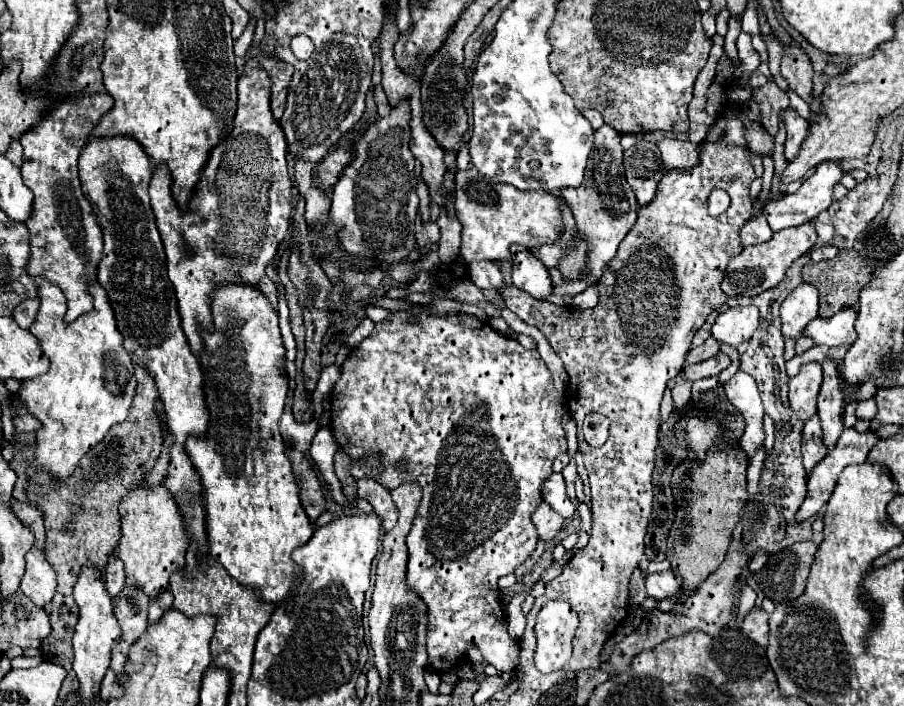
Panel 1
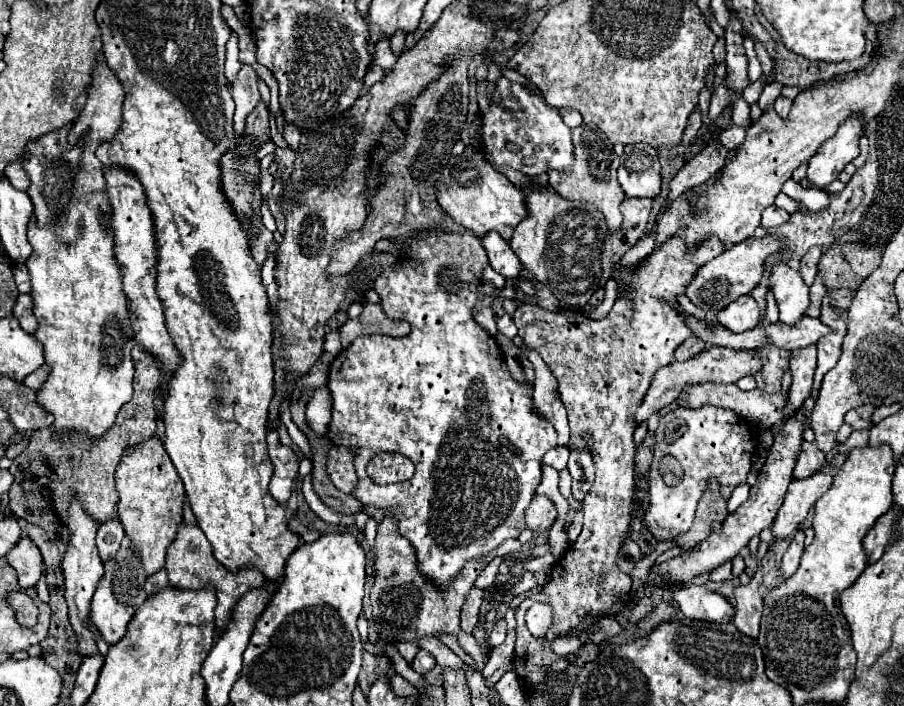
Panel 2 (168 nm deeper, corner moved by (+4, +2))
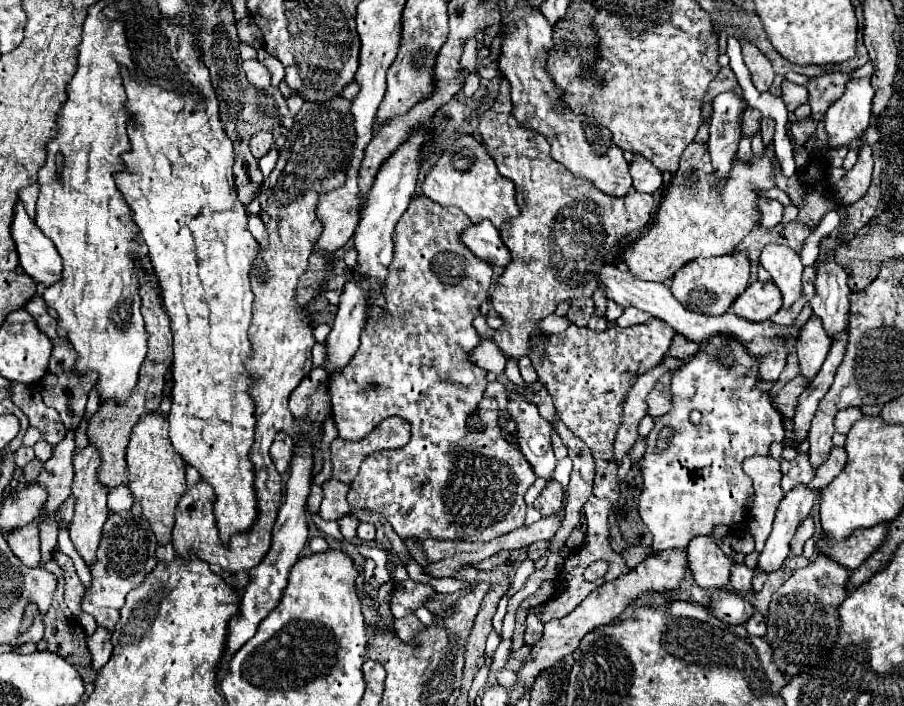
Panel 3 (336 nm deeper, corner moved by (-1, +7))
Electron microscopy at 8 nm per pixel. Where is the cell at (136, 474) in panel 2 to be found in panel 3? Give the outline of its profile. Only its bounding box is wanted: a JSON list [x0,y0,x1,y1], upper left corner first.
[126,414,188,546]

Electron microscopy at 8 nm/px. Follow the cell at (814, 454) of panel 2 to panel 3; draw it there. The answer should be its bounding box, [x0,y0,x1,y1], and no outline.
[782,452,814,492]

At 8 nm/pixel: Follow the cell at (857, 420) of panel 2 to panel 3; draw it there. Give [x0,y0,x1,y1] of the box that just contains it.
[834,406,862,434]

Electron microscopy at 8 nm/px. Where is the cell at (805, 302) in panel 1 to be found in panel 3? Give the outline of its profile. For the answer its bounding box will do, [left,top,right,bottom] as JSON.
[760,244,802,308]

